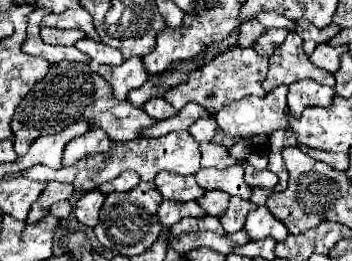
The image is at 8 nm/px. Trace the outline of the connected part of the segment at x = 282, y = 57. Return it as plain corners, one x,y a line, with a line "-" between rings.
289,32
285,42
275,48
273,56
269,58
269,74
263,82
265,92
273,92
277,86
293,84
299,80
311,78
323,86
335,86
335,78
327,72
311,64
301,48
301,38
297,32

